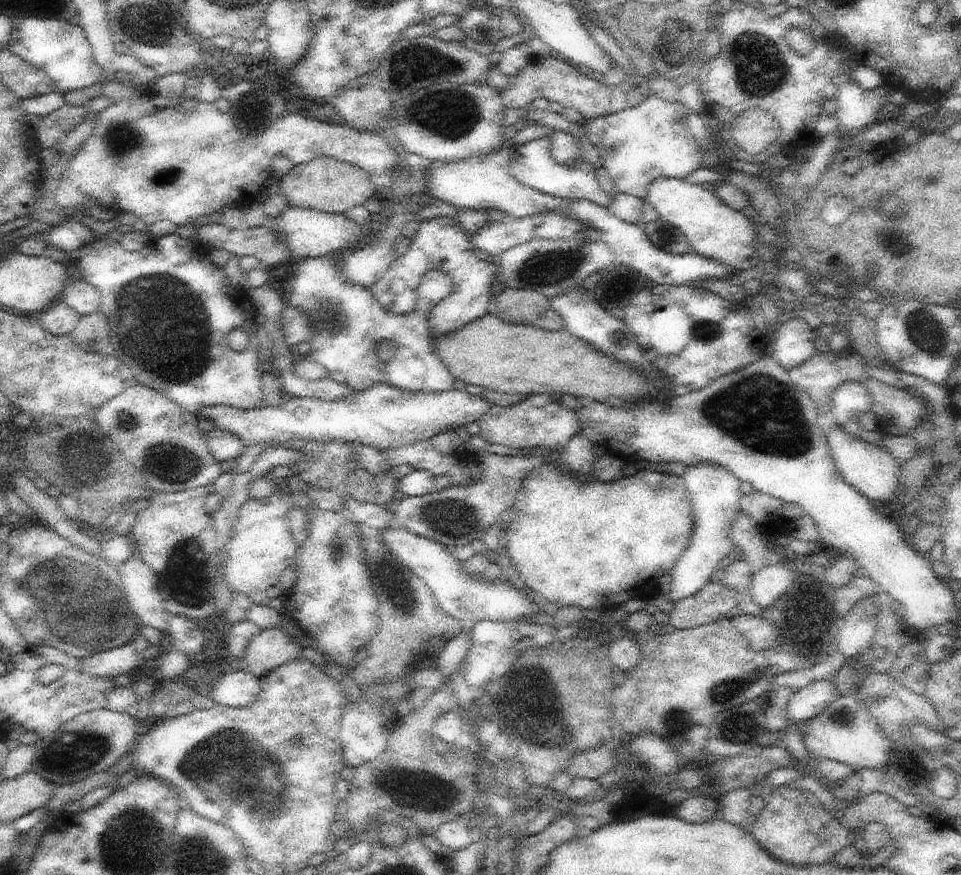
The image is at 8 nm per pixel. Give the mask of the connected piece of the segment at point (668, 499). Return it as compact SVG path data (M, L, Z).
M554 463L540 464L532 468L532 472L526 476L522 486L518 490L517 499L514 504L516 512L512 521L501 529L496 536L497 550L515 567L521 577L521 584L524 585L533 595L544 601L549 609L555 609L562 606L578 606L578 608L593 609L598 606L602 608L614 608L624 604L631 598L641 598L645 601L652 598L652 588L656 586L658 578L664 574L671 574L675 564L684 556L692 534L694 532L694 511L692 500L687 491L684 479L681 476L659 473L650 470L640 470L634 476L623 477L616 482L582 482L578 480L572 472L564 474L559 465Z

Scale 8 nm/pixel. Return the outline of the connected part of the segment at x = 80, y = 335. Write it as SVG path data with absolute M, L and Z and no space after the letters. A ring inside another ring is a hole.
M100 311L81 316L76 328L69 335L86 352L105 352L109 350L109 324Z

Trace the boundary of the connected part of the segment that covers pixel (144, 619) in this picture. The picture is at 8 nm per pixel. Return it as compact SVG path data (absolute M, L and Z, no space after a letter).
M139 556L125 560L117 567L124 584L128 604L136 613L141 626L152 626L170 636L171 613L160 594L156 571Z

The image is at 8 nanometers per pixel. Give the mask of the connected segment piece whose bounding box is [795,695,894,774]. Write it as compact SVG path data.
M854 695L839 696L834 702L826 708L826 710L813 718L795 725L802 731L802 738L805 742L805 748L808 752L813 753L817 759L834 759L847 764L850 768L856 770L861 769L881 769L886 770L890 760L892 760L892 752L894 752L894 742L890 736L882 736L878 720L858 702Z

